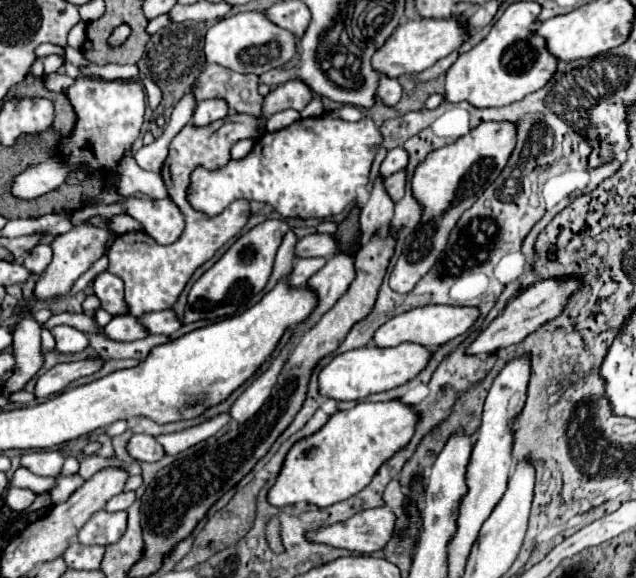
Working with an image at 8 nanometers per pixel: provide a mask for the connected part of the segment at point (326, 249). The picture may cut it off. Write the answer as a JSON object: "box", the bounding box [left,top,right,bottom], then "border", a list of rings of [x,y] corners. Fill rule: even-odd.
{"box":[294,234,338,260],"border":[[[310,234],[304,236],[302,240],[296,242],[294,254],[296,258],[316,258],[322,256],[326,260],[330,260],[338,250],[338,244],[334,240],[334,236],[326,236],[326,234]]]}

